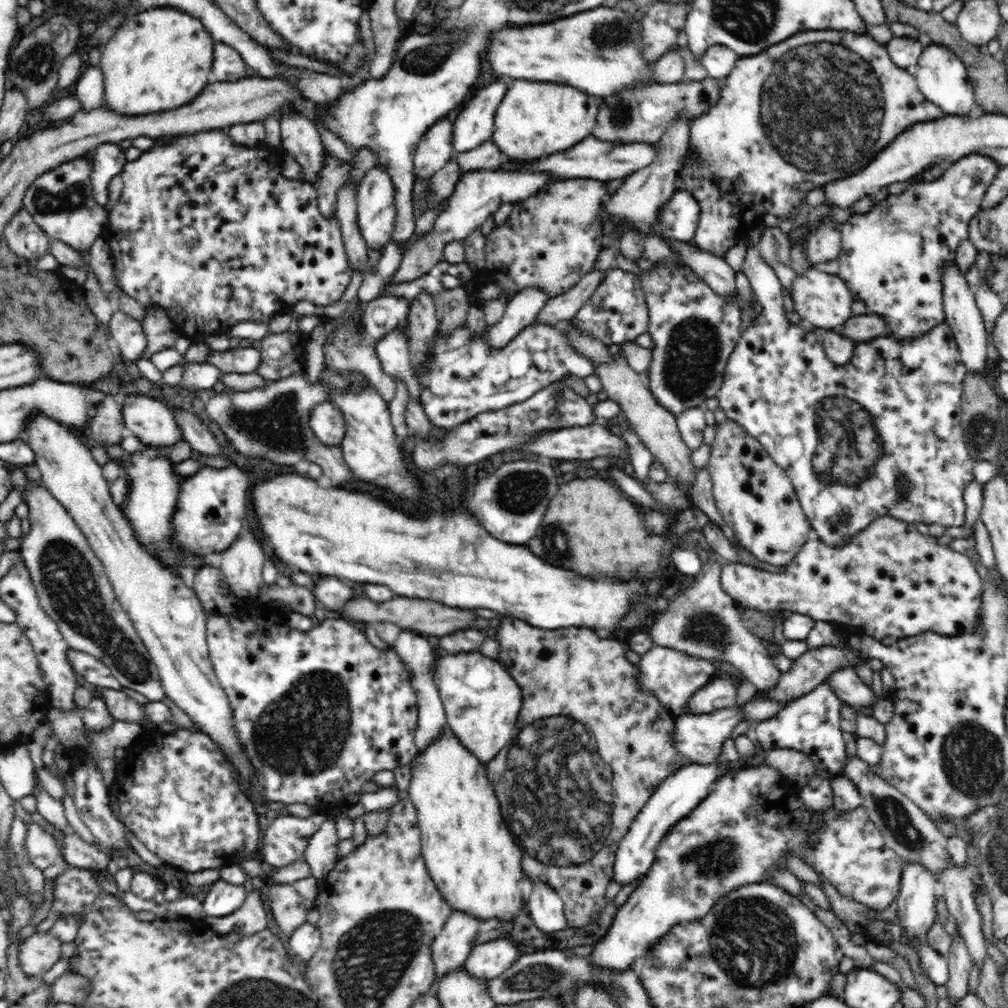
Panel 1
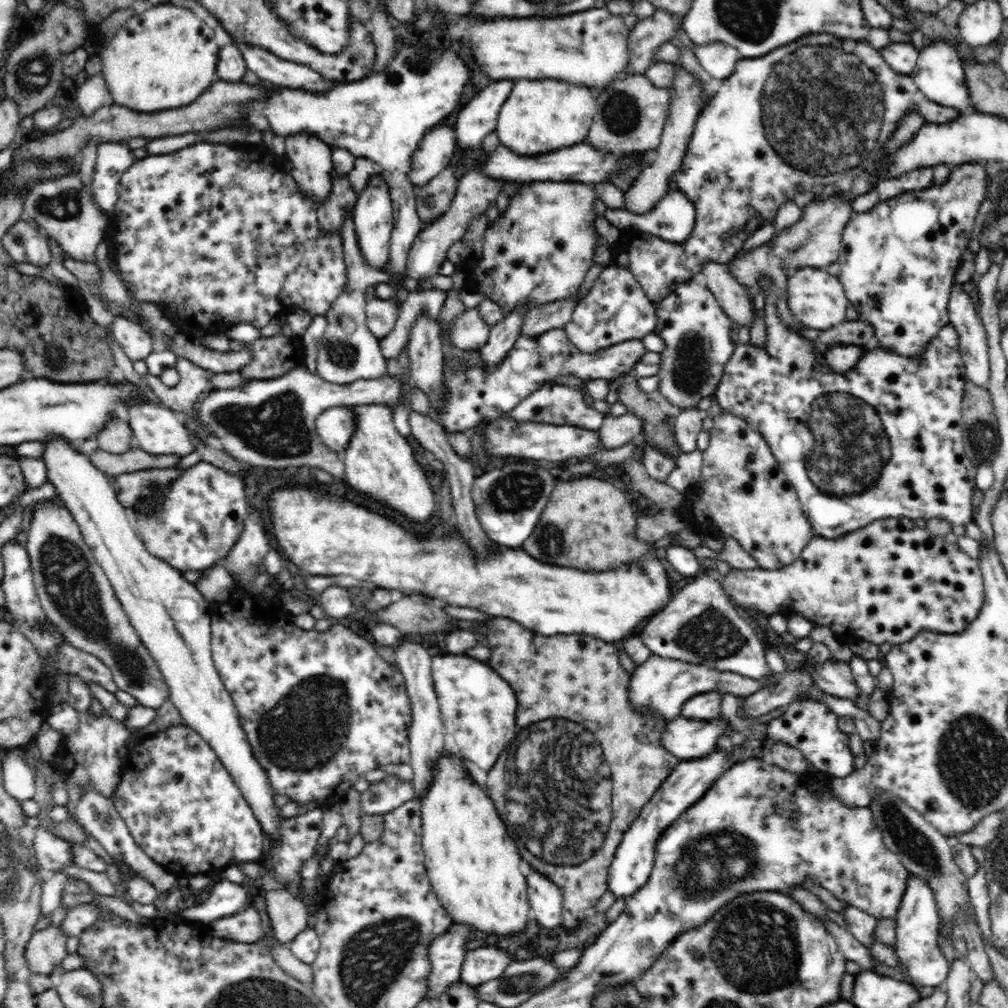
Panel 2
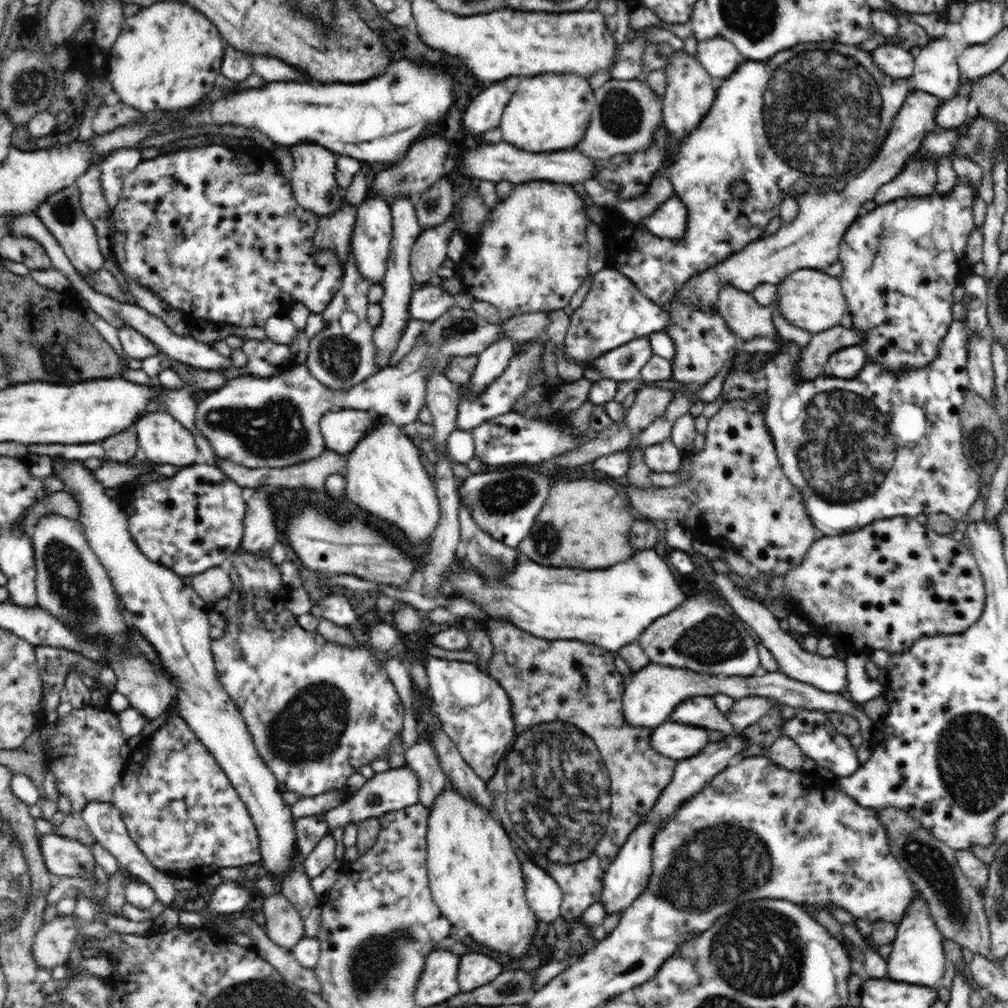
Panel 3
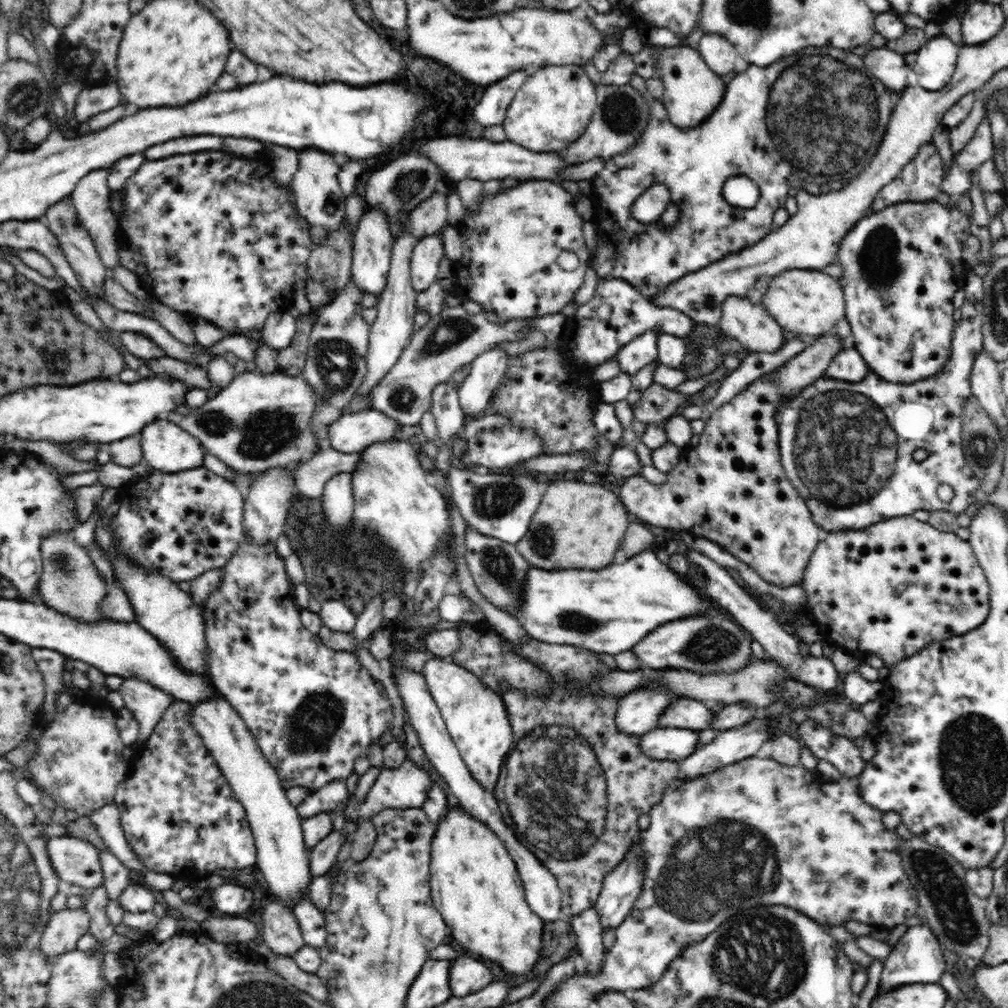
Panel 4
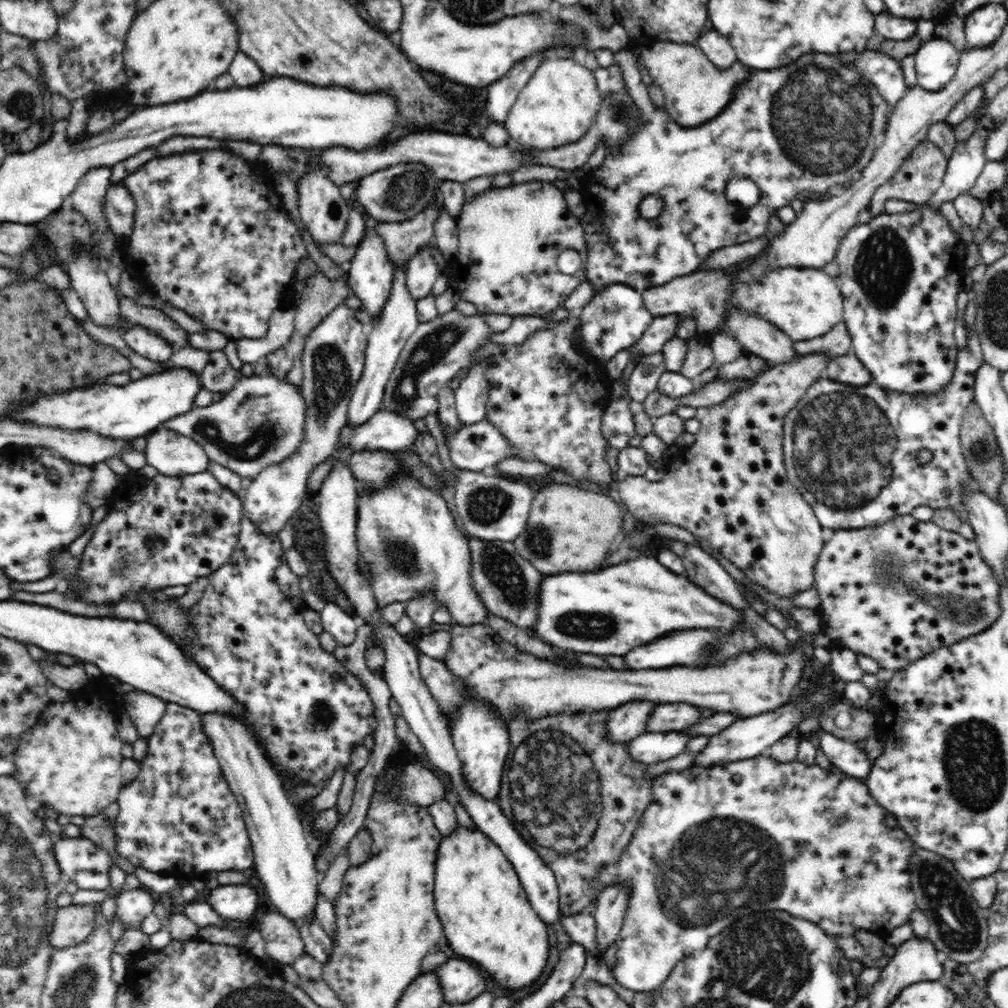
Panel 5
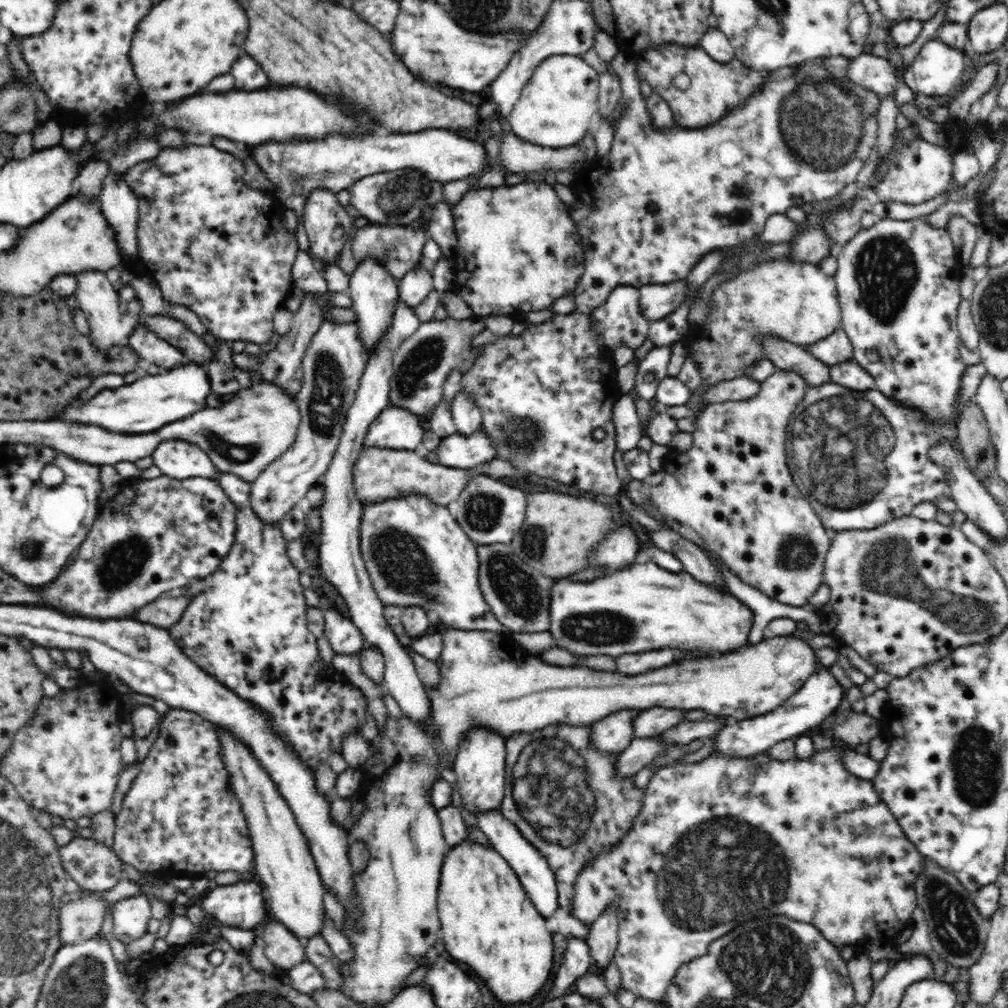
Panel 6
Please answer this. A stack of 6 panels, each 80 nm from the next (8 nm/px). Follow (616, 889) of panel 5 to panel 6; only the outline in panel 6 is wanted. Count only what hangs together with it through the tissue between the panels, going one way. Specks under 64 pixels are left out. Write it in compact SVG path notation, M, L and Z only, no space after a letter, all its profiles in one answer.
M609 905L591 925L585 942L588 944L592 961L589 968L596 975L604 974L608 964L615 959L619 942L618 924L618 911L616 907Z

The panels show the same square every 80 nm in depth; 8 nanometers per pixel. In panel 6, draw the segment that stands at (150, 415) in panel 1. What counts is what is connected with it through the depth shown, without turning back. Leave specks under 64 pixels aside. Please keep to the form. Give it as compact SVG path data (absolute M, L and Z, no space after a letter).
M173 439L161 443L152 452L154 465L162 475L185 480L202 477L217 481L219 472L211 458L198 446L182 440Z

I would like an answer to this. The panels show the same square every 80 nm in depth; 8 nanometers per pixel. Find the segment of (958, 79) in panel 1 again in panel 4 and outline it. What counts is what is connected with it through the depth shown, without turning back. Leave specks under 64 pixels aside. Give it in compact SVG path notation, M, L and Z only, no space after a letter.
M936 36L927 40L917 50L913 82L930 92L942 90L955 72L959 49L948 37Z

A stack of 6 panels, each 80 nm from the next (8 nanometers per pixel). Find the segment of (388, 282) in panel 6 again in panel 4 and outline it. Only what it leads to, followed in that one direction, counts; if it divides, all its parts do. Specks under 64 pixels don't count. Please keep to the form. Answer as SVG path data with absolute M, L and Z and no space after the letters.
M368 207L365 208L365 212L360 218L360 224L358 224L353 236L351 281L361 292L380 296L386 288L393 246L393 238L389 231L392 222L381 210L372 210Z

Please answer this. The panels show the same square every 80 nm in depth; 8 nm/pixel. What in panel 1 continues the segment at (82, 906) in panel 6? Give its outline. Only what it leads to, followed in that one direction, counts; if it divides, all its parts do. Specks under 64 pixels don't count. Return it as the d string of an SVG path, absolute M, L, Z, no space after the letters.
M49 931L34 933L19 946L19 962L28 976L39 977L61 959L63 943Z

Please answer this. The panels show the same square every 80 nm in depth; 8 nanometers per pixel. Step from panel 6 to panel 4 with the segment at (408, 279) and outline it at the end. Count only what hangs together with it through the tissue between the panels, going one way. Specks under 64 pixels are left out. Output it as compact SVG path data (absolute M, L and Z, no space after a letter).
M439 233L424 236L413 248L410 272L411 283L417 294L424 294L438 282L438 266L445 256L443 242Z

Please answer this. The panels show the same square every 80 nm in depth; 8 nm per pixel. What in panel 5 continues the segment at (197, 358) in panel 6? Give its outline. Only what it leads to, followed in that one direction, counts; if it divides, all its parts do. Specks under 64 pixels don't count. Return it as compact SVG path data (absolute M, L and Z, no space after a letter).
M118 290L120 314L136 325L142 325L162 337L176 348L186 348L190 333L180 327L176 321L155 307L146 307L136 303L134 298L124 297Z

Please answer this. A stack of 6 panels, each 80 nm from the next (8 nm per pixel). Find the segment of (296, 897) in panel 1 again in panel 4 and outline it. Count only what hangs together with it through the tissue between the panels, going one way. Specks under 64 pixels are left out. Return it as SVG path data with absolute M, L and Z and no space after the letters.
M278 900L264 908L261 936L272 953L284 957L293 958L305 946L294 912Z

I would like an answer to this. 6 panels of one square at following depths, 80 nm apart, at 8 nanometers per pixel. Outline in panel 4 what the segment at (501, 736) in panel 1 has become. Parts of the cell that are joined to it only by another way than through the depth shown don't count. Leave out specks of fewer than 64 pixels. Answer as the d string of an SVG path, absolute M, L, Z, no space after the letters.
M445 658L426 660L421 674L471 777L494 793L504 761L516 742L502 696L484 686L473 672Z

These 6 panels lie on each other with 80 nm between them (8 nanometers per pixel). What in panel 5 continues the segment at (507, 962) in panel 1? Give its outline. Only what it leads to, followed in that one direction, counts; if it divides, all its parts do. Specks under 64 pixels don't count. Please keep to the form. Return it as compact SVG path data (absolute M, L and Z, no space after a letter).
M450 959L435 969L444 1003L466 1004L486 990L480 968L464 959Z

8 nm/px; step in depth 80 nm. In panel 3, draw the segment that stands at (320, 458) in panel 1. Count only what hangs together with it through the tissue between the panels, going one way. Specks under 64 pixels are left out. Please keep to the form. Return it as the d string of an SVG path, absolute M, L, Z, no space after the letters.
M454 305L443 312L436 320L428 321L416 339L412 350L403 356L394 366L380 369L364 382L352 386L350 390L332 390L330 386L324 386L318 382L307 369L307 365L300 364L293 368L288 367L282 374L271 377L255 377L240 375L230 379L206 400L197 404L194 422L200 435L212 445L212 449L219 458L238 464L242 467L256 468L285 468L294 464L314 460L328 450L320 429L320 420L324 414L332 410L355 409L373 411L378 415L388 417L398 427L411 424L419 420L419 413L426 403L426 380L434 370L444 373L448 368L448 362L456 356L476 356L482 350L486 350L490 344L494 344L500 338L511 338L515 342L524 343L536 339L539 334L546 332L545 328L550 322L549 312L532 312L521 314L514 318L503 320L498 324L488 322L471 308L465 309Z

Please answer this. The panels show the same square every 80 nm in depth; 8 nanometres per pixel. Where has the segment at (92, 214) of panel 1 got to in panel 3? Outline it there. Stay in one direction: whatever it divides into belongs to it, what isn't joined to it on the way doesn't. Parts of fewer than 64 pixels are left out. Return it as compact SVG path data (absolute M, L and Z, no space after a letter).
M76 183L64 188L62 192L56 192L52 195L38 207L35 214L40 217L52 236L60 243L73 267L82 276L96 272L96 270L102 270L105 258L100 252L96 229L85 217L80 207L80 195Z

